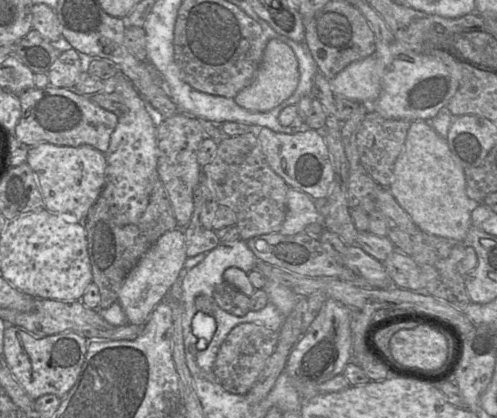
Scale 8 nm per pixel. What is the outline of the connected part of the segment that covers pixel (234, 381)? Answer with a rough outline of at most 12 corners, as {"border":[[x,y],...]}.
{"border":[[241,323],[221,344],[212,372],[247,394],[279,333]]}

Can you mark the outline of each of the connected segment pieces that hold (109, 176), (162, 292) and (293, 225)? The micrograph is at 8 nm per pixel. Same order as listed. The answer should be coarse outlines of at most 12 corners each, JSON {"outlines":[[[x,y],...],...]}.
{"outlines":[[[118,74],[118,116],[105,153],[113,221],[138,223],[159,178],[164,119]],[[181,228],[129,272],[117,303],[143,326],[168,299],[187,258]],[[289,188],[282,235],[321,222],[315,201]]]}

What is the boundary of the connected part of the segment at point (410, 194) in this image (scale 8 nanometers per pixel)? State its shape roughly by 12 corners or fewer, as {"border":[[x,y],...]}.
{"border":[[411,122],[389,190],[420,231],[465,241],[465,170]]}

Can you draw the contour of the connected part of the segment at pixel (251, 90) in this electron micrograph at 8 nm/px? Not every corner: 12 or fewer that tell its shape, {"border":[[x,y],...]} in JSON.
{"border":[[269,39],[255,79],[234,100],[270,111],[294,93],[293,50]]}

